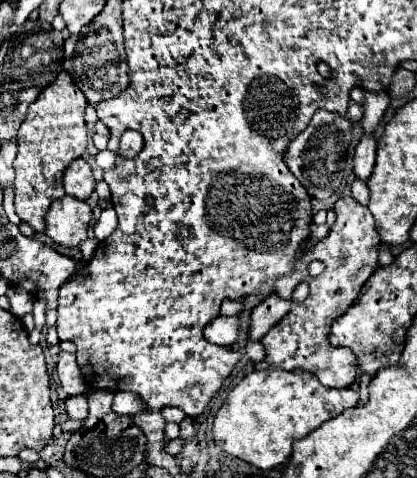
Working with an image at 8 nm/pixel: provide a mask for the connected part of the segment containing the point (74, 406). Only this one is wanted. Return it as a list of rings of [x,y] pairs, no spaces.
[[[75,395],[75,397],[67,397],[65,399],[65,411],[71,419],[77,419],[77,421],[85,421],[87,419],[87,397],[85,395]]]

